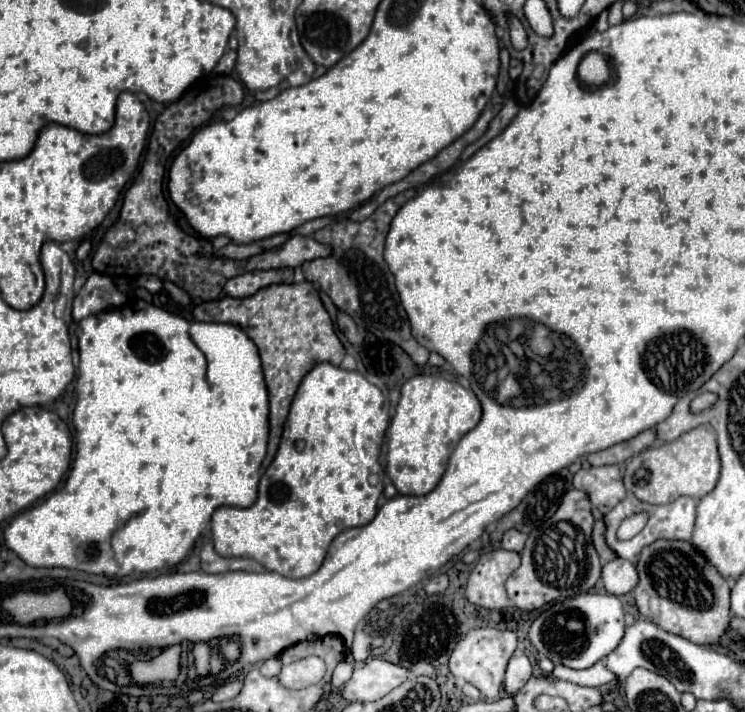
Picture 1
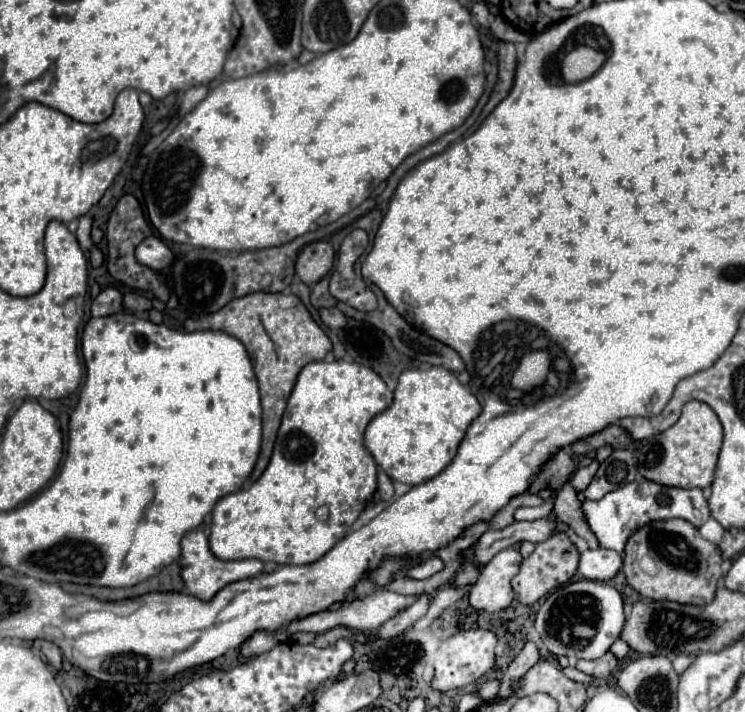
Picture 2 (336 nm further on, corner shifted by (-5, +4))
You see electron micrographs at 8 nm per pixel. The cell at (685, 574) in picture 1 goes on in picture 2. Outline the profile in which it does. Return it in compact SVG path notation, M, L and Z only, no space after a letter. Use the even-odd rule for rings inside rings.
M683 519L655 521L633 533L625 547L623 573L627 583L653 601L675 601L683 605L707 605L715 599L717 583L723 579L721 549L703 539L701 533Z

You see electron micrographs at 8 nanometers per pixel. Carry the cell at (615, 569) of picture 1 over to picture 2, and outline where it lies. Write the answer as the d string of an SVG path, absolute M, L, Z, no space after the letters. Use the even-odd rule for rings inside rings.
M589 549L581 553L579 561L579 573L585 579L593 581L609 581L613 579L623 565L623 557L617 551L609 549Z

